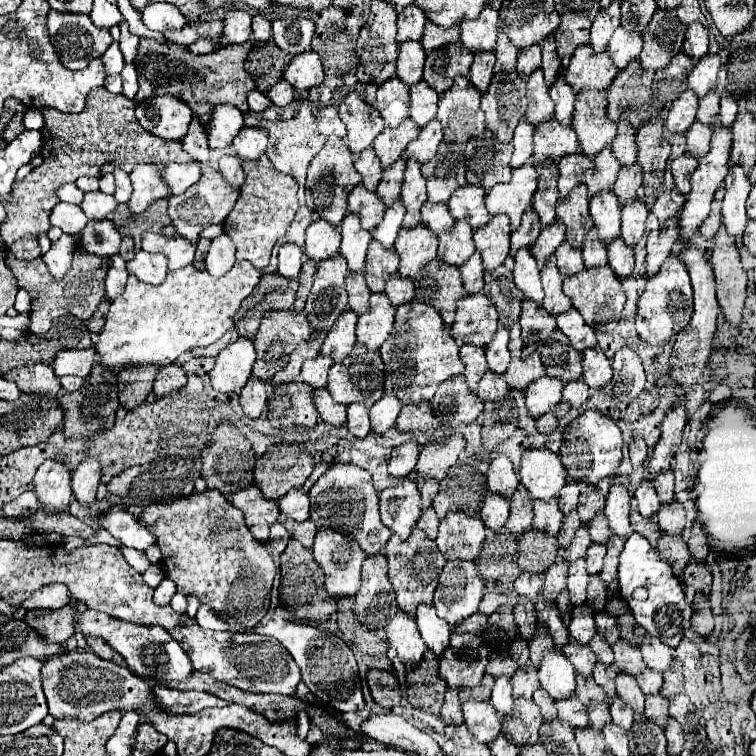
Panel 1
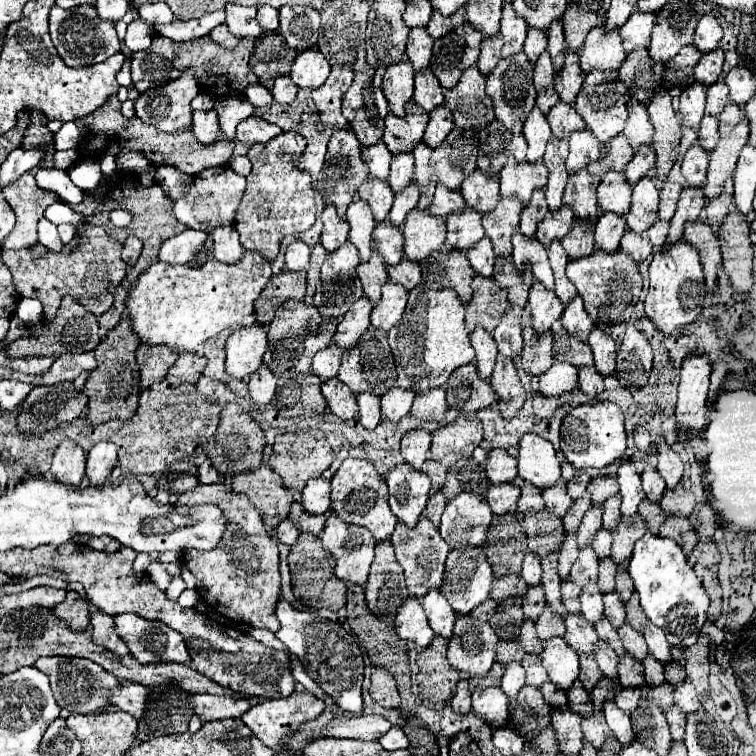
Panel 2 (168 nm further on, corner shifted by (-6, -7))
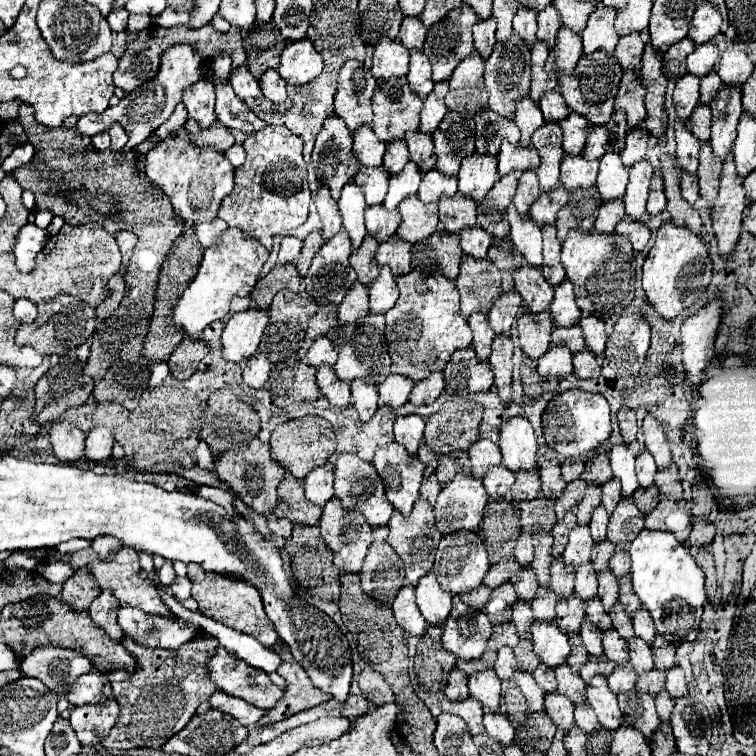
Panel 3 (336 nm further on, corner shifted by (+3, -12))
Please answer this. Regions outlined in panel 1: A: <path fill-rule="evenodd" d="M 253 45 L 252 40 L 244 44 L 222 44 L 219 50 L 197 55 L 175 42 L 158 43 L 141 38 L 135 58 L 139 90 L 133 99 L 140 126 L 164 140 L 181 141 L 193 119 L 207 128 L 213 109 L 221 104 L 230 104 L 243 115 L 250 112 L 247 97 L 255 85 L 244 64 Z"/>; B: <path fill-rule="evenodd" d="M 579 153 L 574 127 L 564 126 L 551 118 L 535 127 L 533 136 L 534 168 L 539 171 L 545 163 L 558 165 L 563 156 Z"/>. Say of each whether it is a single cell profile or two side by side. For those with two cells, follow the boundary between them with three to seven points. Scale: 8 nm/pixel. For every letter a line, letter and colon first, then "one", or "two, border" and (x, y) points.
A: two, border (136, 103), (155, 95), (173, 95), (181, 99), (189, 107), (193, 118)
B: one

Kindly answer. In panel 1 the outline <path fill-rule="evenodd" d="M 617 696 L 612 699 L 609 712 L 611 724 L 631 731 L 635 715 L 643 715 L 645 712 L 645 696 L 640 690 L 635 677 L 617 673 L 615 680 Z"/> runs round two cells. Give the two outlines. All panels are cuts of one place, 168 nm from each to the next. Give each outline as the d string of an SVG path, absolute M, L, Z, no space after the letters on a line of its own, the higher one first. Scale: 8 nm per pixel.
M617 673L615 689L618 698L621 698L627 706L633 708L633 715L643 715L645 712L645 696L640 690L635 677Z
M614 696L614 698L611 699L612 702L609 709L611 714L611 724L615 724L628 733L631 731L632 725L634 723L633 708L627 706L626 703L617 696Z

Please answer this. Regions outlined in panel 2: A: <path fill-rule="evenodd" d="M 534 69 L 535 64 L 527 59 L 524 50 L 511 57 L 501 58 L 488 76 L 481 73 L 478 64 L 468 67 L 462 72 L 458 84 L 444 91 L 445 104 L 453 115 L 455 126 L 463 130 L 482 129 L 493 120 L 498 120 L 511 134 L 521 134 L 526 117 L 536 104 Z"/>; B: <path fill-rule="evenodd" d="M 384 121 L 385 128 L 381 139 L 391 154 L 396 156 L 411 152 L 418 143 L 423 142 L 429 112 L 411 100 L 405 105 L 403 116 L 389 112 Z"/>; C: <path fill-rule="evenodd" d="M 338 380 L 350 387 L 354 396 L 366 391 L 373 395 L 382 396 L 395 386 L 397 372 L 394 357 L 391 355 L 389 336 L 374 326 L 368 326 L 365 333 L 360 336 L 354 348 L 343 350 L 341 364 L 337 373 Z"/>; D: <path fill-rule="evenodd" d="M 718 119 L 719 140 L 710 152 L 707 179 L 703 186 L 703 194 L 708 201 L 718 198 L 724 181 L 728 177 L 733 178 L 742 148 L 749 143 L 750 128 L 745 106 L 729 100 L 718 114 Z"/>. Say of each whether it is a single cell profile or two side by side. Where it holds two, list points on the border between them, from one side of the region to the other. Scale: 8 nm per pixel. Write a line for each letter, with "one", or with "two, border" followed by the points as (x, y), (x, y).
A: two, border (487, 76), (484, 90), (491, 100), (495, 119)
B: one
C: one
D: one

